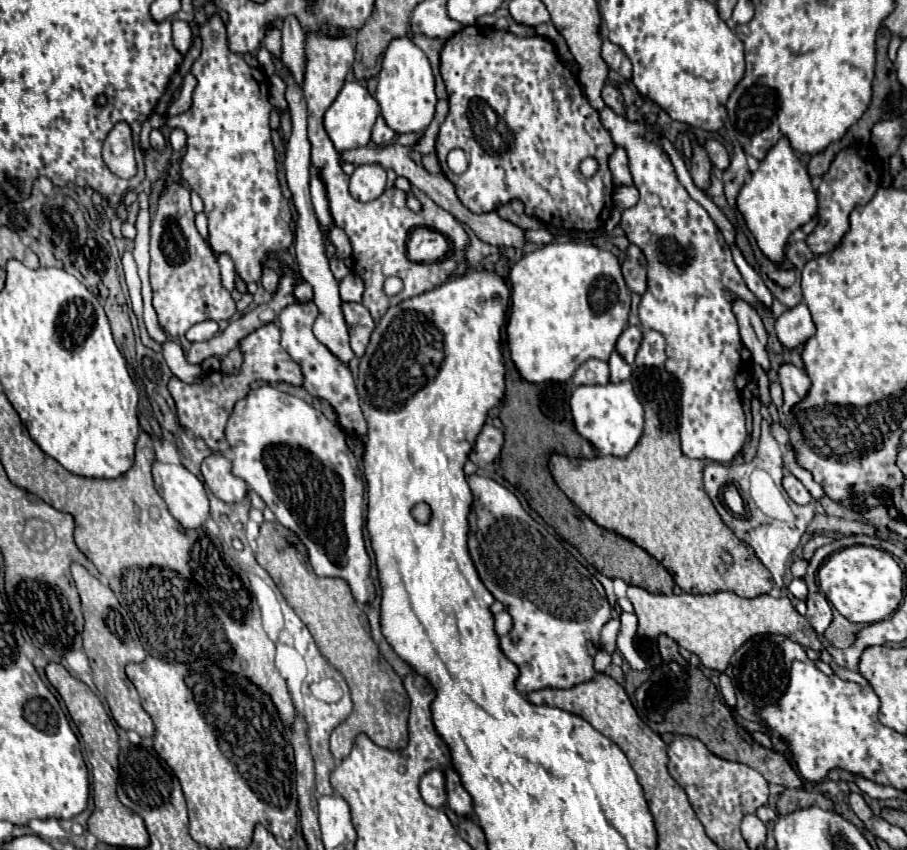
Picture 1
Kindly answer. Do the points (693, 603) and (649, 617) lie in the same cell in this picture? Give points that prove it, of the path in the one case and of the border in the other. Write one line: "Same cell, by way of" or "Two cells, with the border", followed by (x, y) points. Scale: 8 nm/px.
Same cell, by way of (689, 599)

